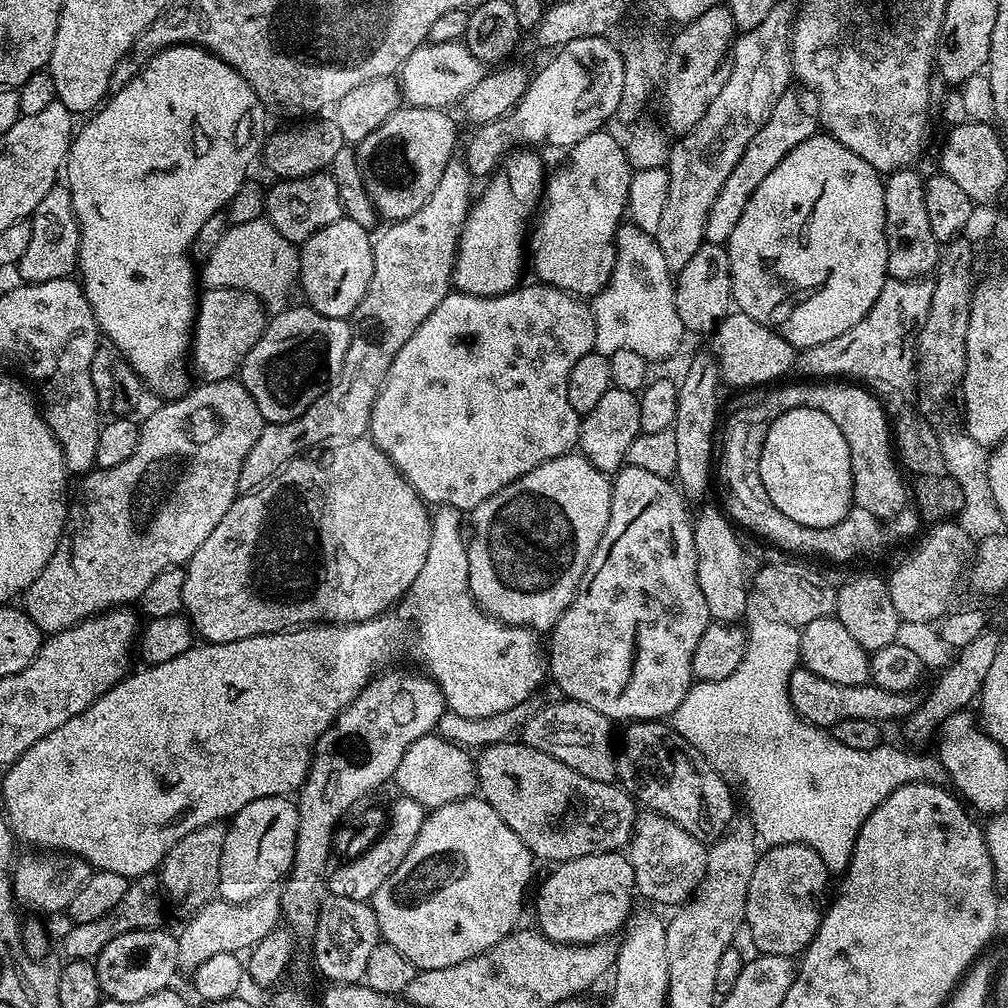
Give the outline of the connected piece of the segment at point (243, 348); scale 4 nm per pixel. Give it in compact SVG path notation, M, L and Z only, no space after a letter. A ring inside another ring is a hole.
M213 288L205 291L198 300L190 345L190 364L194 372L196 367L199 379L226 380L235 377L246 354L264 333L265 323L266 309L254 294L237 288Z

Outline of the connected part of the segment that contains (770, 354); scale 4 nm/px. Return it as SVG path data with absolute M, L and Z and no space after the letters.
M739 310L733 311L728 317L720 323L720 327L715 329L714 337L716 336L716 349L714 349L715 355L718 357L718 363L720 366L720 374L725 385L733 384L736 388L748 388L751 384L768 384L771 385L773 382L771 380L776 380L779 376L784 376L787 374L791 368L794 368L794 365L797 363L798 360L798 352L797 349L793 348L790 342L786 342L782 339L773 328L767 328L764 324L759 324L757 320L754 318L750 318L746 315L745 312L741 312Z

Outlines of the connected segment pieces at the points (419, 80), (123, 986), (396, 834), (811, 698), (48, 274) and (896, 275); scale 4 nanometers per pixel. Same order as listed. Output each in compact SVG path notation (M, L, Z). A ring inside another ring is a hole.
M442 42L441 44L423 43L418 50L414 50L414 54L410 54L410 58L404 63L402 75L399 77L400 91L402 100L405 105L414 108L443 108L451 109L451 104L456 105L463 101L466 94L470 94L470 90L474 90L474 86L478 86L484 81L486 75L486 65L484 61L479 60L477 56L469 50L467 43L464 42Z
M163 927L143 928L137 932L118 934L118 938L110 938L110 942L106 942L104 949L95 956L94 963L98 986L107 999L138 1002L173 983L172 979L178 976L178 942L173 933L164 931Z
M403 794L397 797L397 800L386 808L386 831L362 855L345 859L345 864L340 864L337 868L335 865L327 873L326 888L331 895L371 901L378 886L382 886L382 882L386 882L386 878L398 867L402 858L406 858L406 850L414 846L414 838L418 838L418 830L422 830L426 809L418 802L414 802L414 798Z
M797 666L790 674L788 697L794 710L803 720L825 730L832 729L835 724L846 718L900 722L911 716L914 711L914 700L911 700L913 697L909 693L882 690L871 682L858 686L842 686L838 682L826 682L826 678L818 678L818 674L803 666Z
M67 187L52 188L50 194L46 194L46 198L38 202L30 219L32 222L30 246L20 259L19 279L29 284L37 284L71 277L77 271L80 259L80 223Z
M900 169L885 181L887 270L893 280L918 280L935 271L940 242L930 229L925 204L924 180L915 169Z

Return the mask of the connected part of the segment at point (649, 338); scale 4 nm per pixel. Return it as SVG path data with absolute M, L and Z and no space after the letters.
M631 222L621 223L616 231L616 261L612 276L594 298L596 318L595 351L603 356L618 350L634 350L649 362L664 360L676 352L680 339L686 336L682 318L678 318L674 274L666 266L666 254L653 233Z

